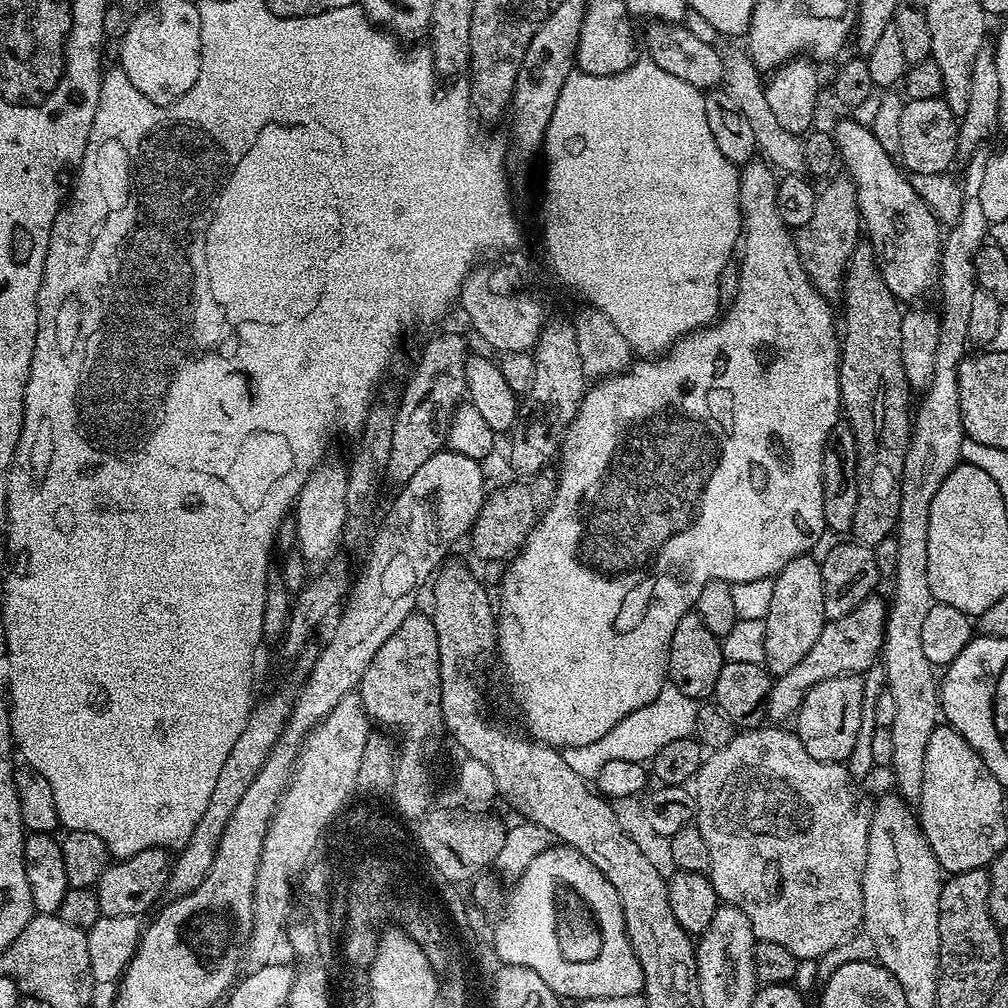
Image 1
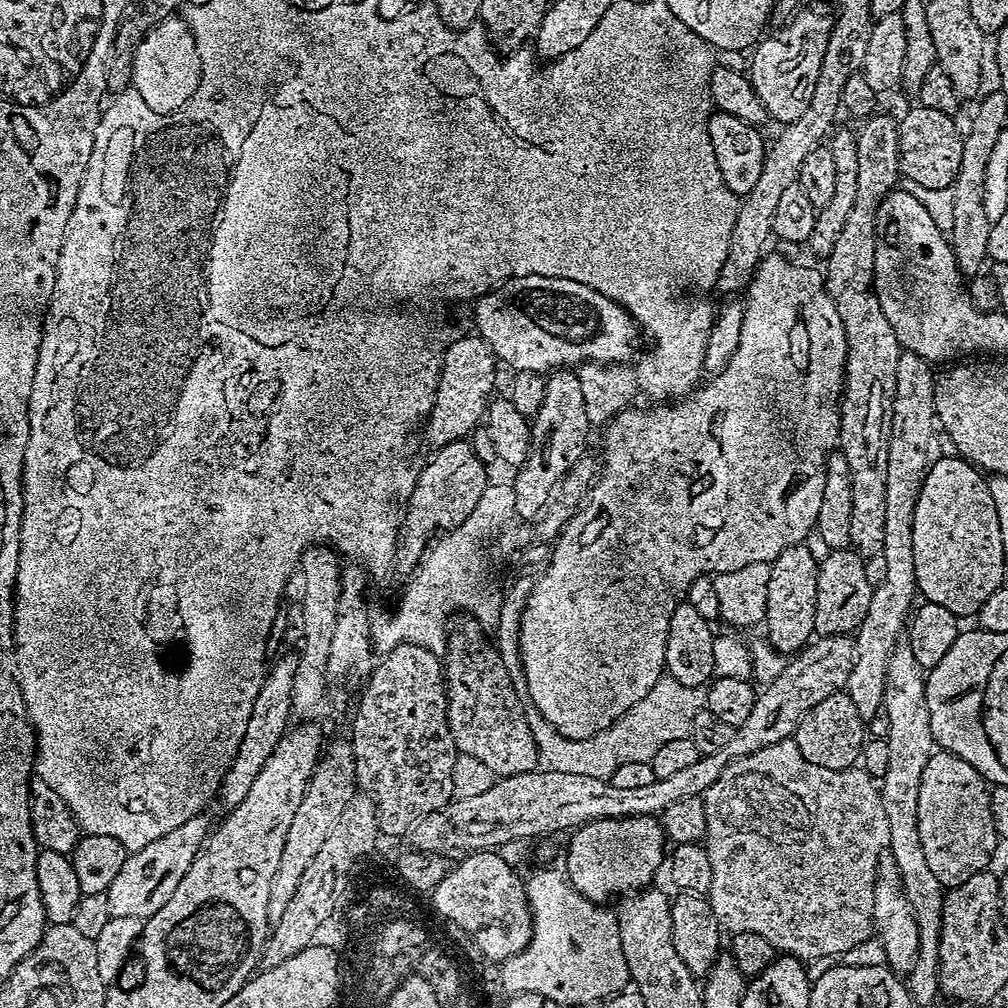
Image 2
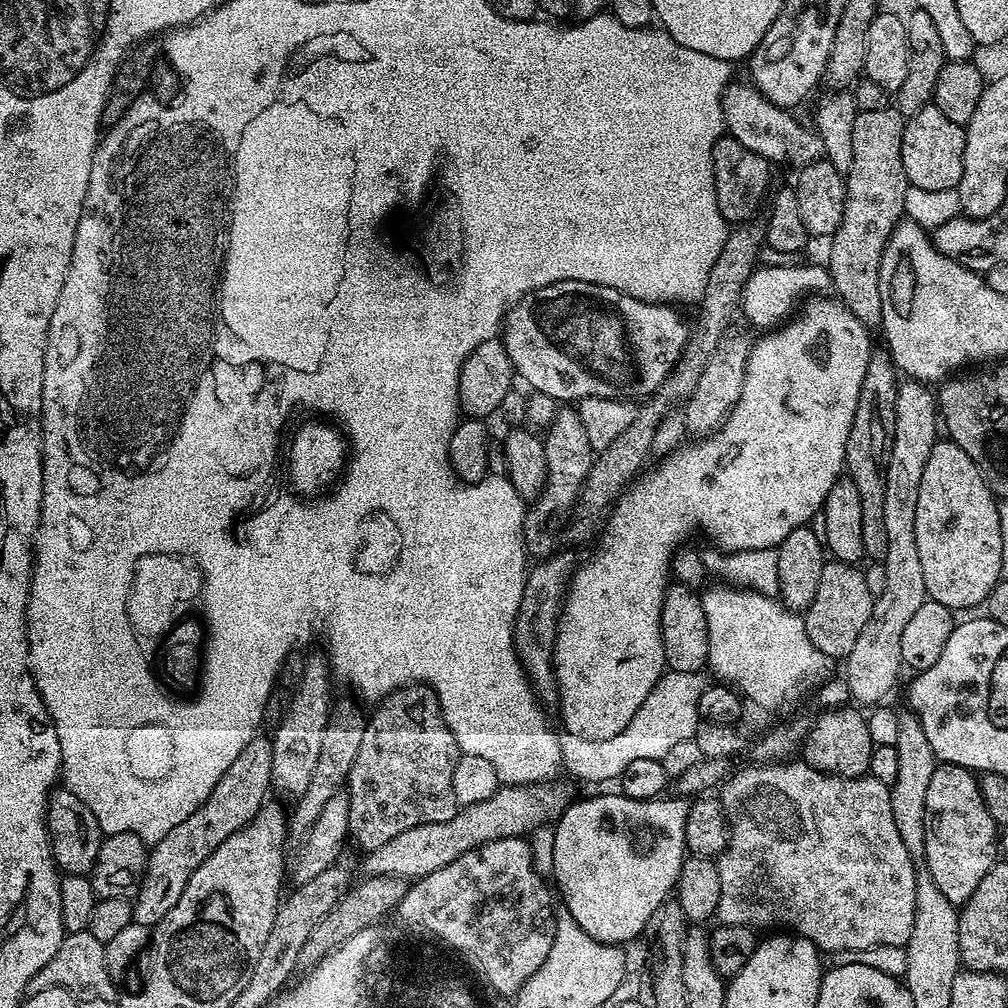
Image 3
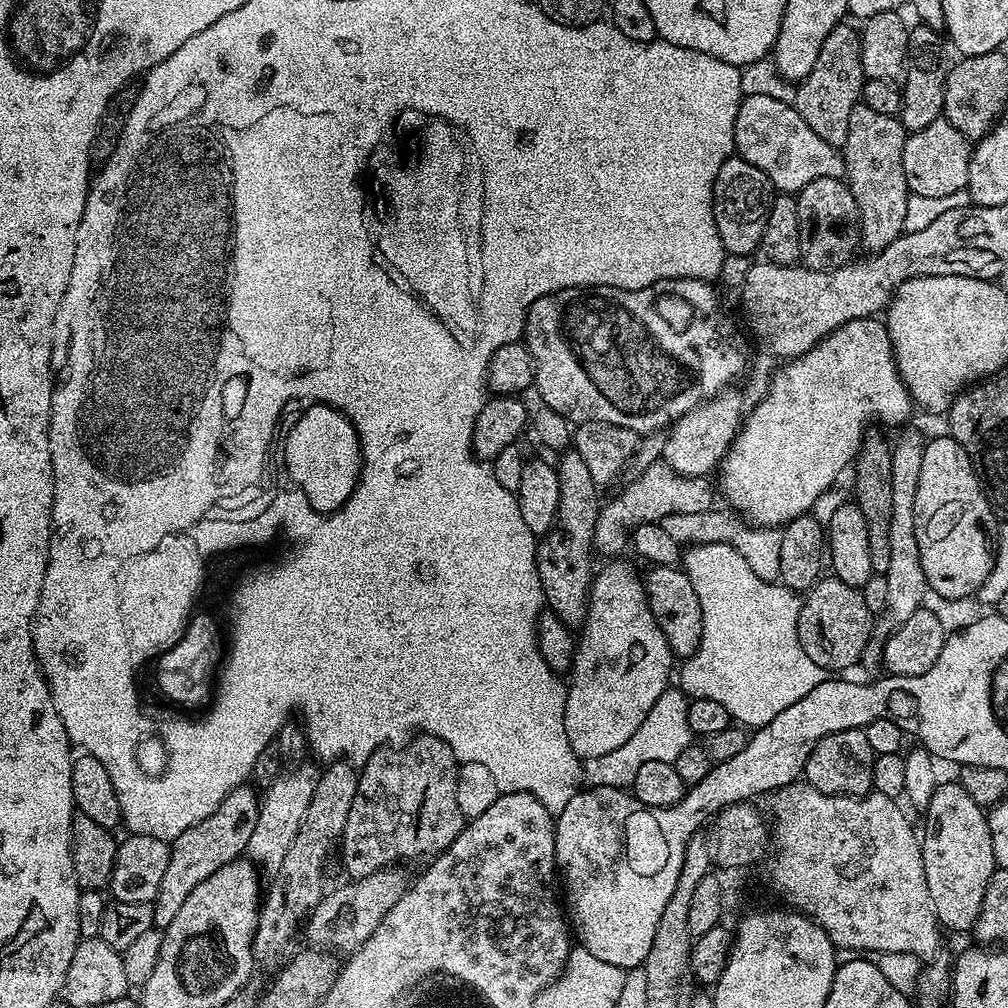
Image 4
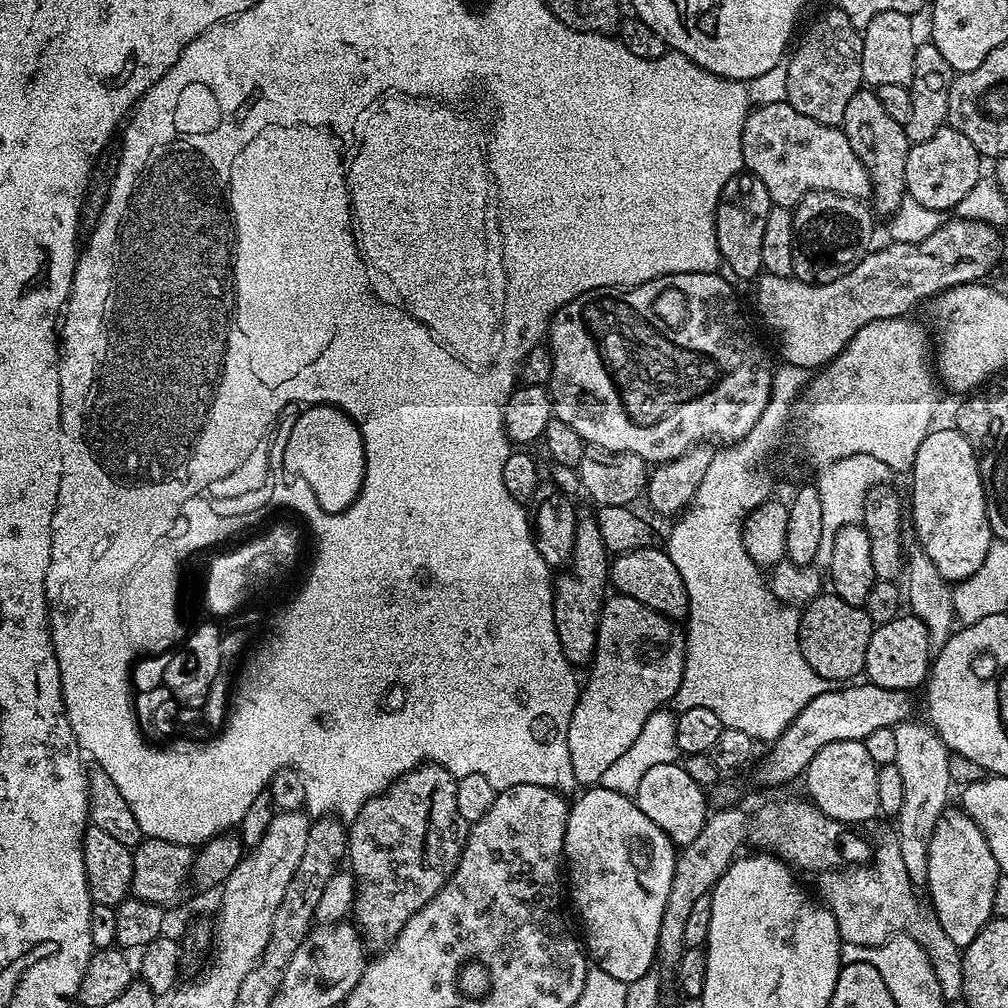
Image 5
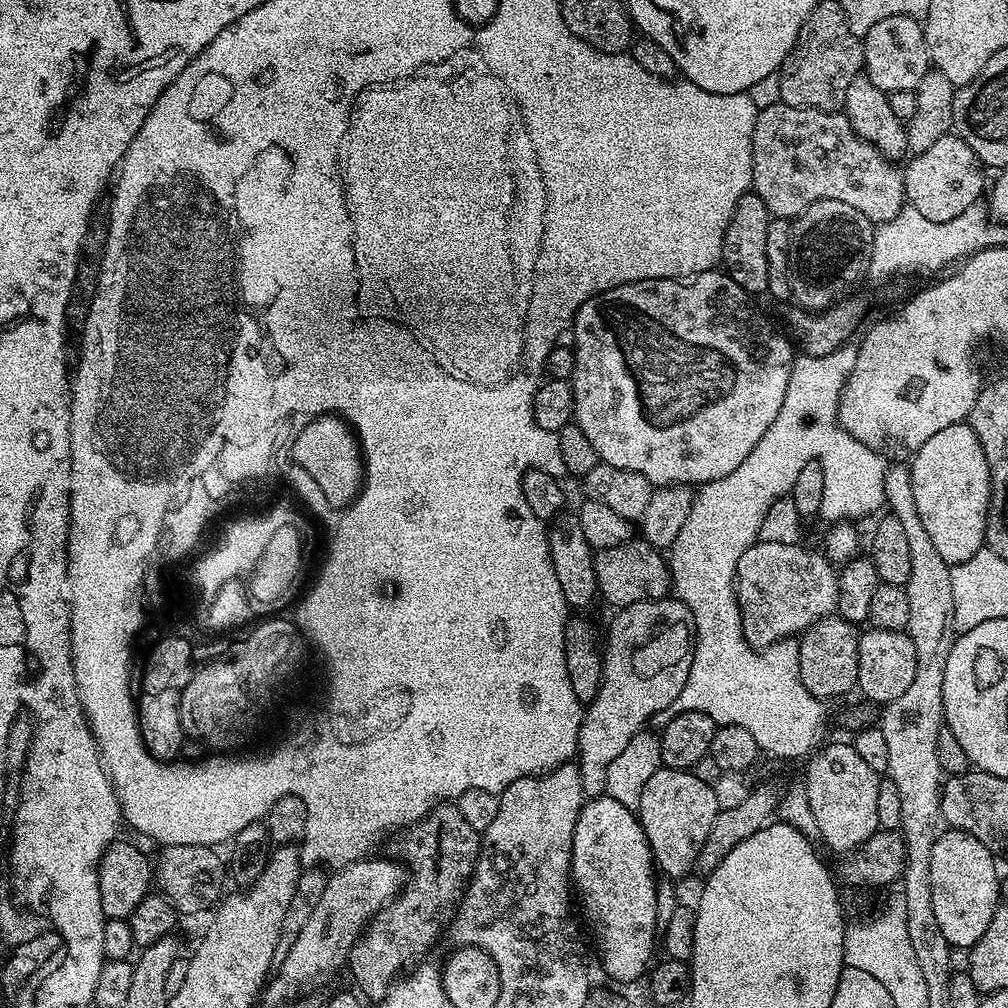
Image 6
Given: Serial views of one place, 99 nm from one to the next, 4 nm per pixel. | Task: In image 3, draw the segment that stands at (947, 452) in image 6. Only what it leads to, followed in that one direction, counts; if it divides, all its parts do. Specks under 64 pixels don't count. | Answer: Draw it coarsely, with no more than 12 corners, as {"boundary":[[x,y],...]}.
{"boundary":[[953,440],[922,475],[927,599],[976,608],[1002,579],[997,497]]}

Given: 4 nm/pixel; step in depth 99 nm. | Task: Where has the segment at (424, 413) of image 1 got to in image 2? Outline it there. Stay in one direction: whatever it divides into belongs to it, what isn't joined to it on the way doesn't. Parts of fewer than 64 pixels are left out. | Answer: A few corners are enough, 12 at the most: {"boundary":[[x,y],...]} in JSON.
{"boundary":[[478,334],[444,351],[424,440],[435,450],[485,419],[498,362]]}

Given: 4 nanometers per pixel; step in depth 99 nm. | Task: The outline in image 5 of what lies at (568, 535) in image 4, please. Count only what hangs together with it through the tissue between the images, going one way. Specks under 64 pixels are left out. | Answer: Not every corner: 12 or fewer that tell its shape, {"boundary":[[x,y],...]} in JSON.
{"boundary":[[595,515],[576,521],[555,577],[562,654],[588,666],[609,592],[610,553]]}

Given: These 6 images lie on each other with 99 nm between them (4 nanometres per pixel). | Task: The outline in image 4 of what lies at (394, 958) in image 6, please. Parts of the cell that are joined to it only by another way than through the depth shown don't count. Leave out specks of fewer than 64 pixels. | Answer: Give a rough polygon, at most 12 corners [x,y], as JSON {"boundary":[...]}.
{"boundary":[[427,734],[358,772],[352,880],[435,858],[466,823],[454,750]]}

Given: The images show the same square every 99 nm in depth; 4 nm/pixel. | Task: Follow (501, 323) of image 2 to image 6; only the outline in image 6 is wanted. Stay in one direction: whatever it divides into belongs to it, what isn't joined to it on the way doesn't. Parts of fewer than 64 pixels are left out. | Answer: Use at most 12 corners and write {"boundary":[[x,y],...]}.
{"boundary":[[727,271],[591,296],[574,423],[656,488],[726,478],[794,344]]}

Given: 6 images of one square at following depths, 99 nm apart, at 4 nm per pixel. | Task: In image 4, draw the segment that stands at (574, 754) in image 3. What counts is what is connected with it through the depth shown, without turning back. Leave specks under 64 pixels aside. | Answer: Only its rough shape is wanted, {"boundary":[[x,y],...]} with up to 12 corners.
{"boundary":[[669,686],[628,744],[583,761],[597,788],[627,789],[638,764],[671,761],[694,742]]}

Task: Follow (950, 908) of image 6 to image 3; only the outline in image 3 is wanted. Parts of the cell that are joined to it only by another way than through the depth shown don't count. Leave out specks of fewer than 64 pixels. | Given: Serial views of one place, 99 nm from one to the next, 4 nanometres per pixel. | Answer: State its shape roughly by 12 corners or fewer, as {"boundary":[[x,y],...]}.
{"boundary":[[937,766],[923,867],[963,906],[997,863],[977,773]]}

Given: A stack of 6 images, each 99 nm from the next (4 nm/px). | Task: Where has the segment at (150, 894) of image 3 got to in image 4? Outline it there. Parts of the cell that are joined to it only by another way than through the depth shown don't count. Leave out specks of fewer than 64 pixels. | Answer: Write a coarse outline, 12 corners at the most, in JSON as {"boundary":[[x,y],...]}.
{"boundary":[[255,787],[236,788],[210,818],[171,841],[152,904],[168,928],[194,886],[247,853]]}

